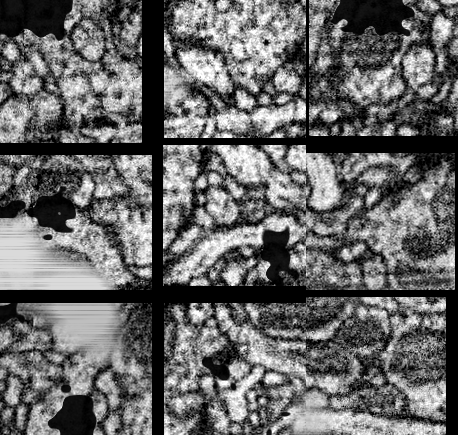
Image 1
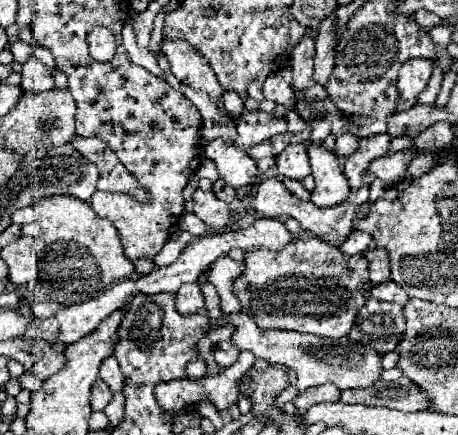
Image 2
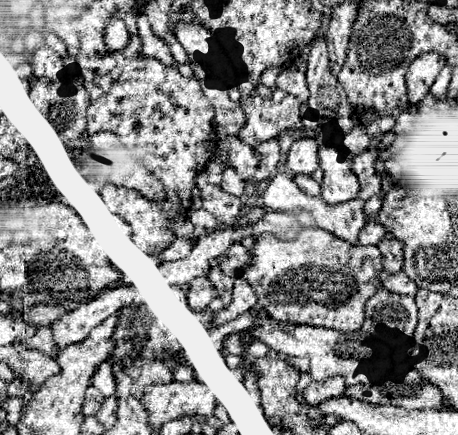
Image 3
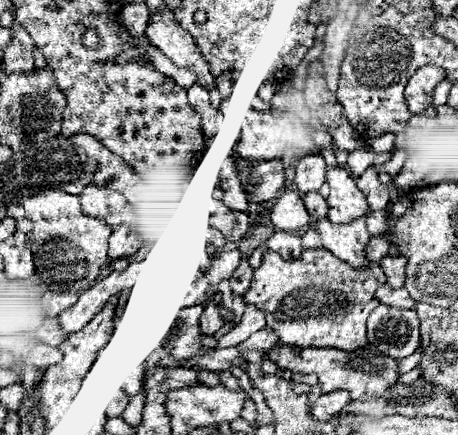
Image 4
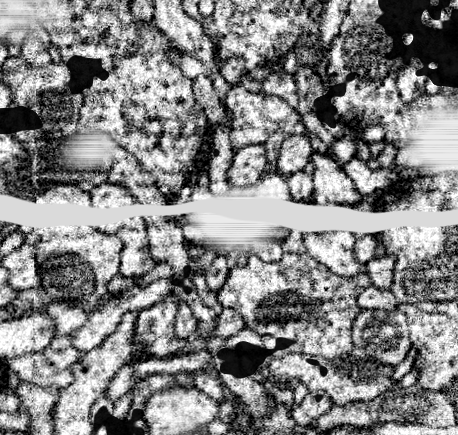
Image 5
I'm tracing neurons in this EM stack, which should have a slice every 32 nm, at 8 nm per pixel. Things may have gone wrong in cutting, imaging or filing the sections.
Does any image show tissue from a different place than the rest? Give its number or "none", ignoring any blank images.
none

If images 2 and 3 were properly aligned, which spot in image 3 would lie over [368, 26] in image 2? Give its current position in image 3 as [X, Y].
[380, 18]

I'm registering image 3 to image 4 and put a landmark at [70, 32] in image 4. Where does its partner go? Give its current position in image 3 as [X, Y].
[98, 31]

